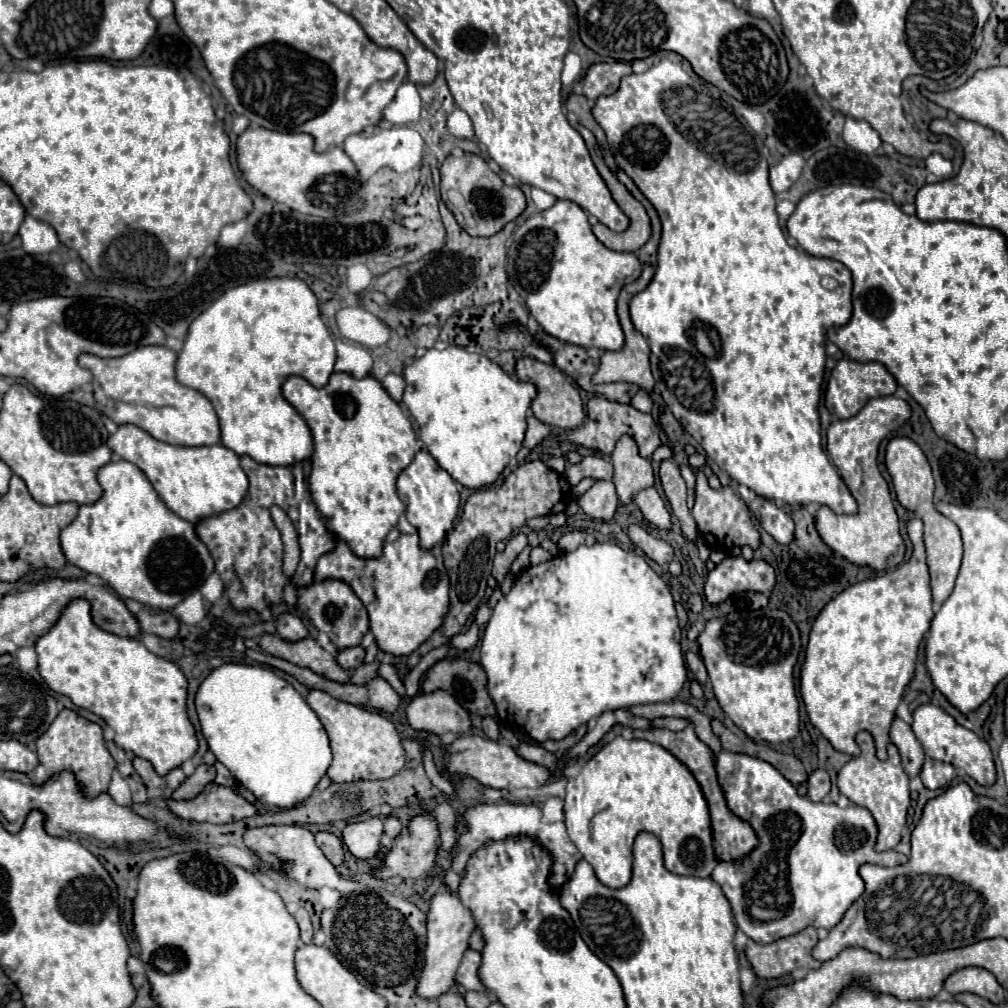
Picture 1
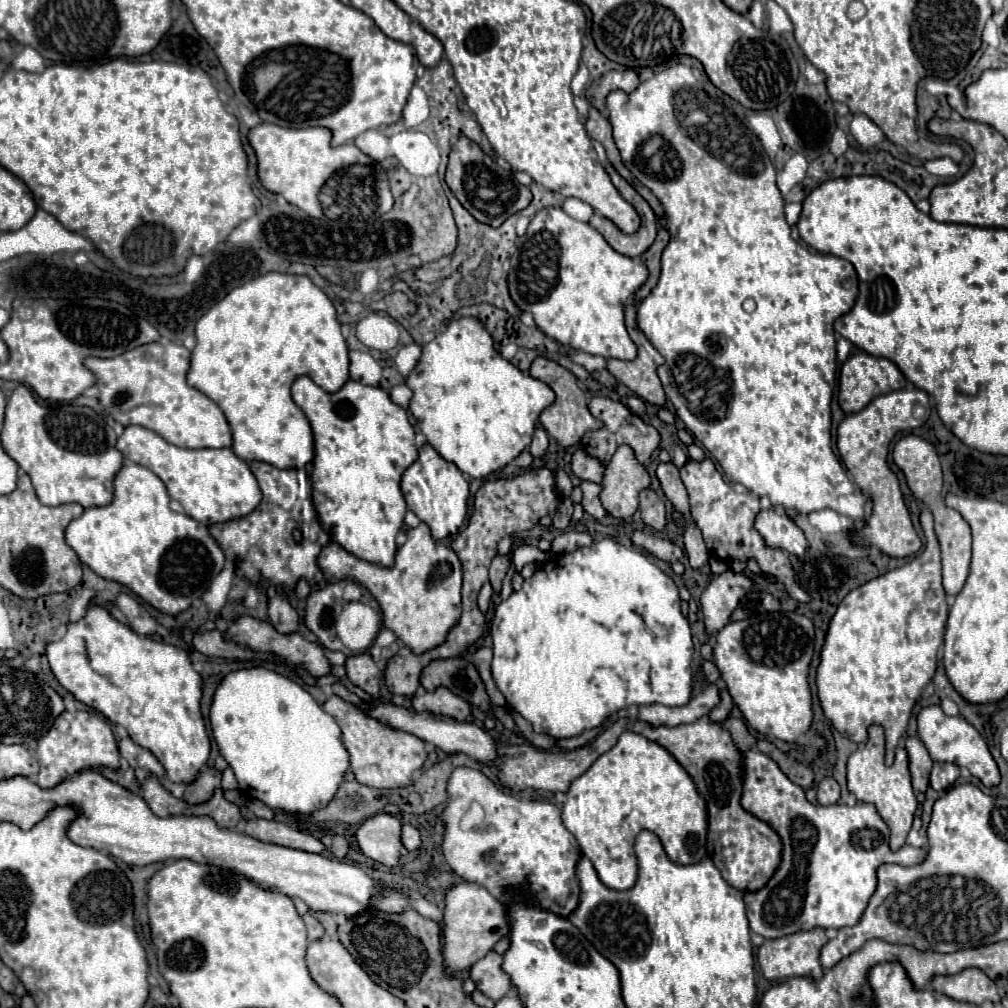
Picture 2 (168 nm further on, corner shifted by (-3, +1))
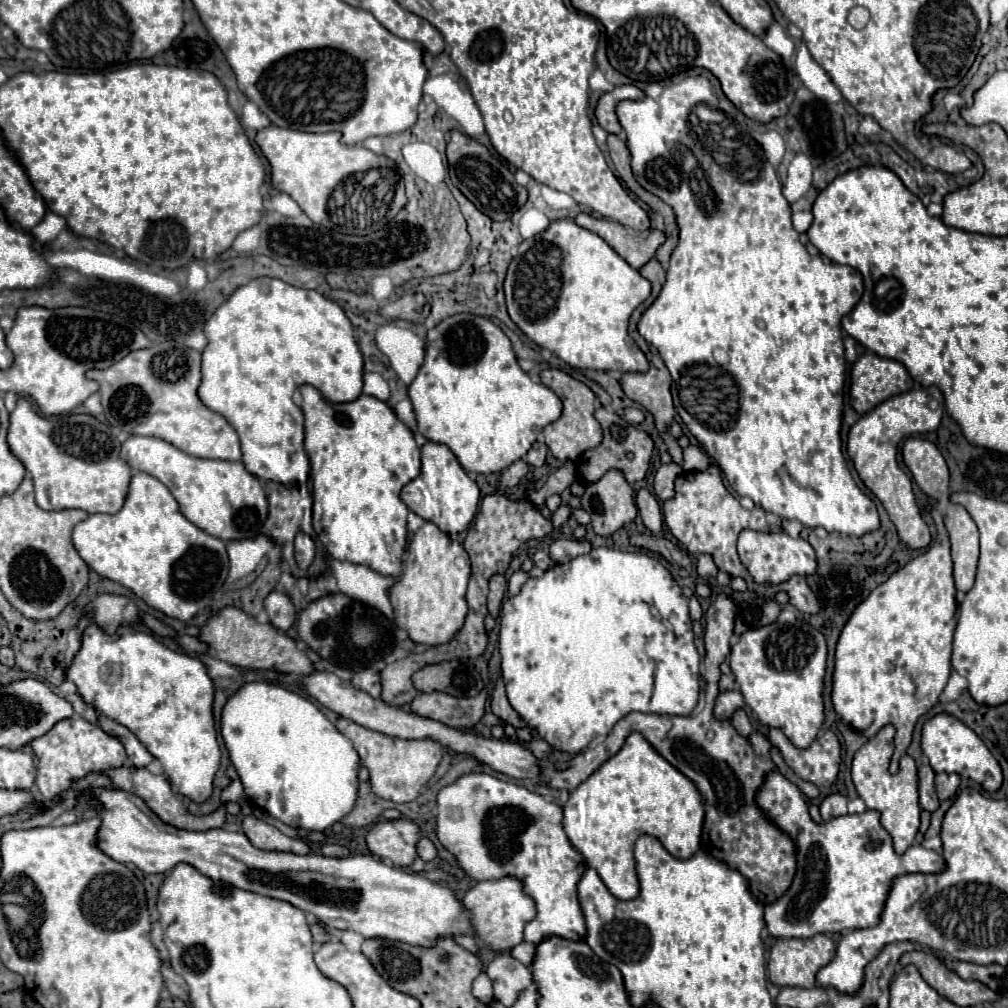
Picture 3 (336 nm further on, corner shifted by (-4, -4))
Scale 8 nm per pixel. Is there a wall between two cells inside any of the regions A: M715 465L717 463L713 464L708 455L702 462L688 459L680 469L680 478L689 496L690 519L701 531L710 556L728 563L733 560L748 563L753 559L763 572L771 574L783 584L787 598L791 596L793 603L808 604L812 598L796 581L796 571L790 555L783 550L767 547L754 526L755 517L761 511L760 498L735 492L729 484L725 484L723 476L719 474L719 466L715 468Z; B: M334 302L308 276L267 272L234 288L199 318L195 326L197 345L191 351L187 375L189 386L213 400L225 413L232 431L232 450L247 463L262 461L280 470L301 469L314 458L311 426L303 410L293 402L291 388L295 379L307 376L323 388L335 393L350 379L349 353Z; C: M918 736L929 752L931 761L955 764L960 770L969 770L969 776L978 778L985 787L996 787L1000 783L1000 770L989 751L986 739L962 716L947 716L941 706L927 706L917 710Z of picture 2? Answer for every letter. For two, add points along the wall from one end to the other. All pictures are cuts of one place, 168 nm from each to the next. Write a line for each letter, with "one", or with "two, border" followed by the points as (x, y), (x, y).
A: one
B: one
C: one

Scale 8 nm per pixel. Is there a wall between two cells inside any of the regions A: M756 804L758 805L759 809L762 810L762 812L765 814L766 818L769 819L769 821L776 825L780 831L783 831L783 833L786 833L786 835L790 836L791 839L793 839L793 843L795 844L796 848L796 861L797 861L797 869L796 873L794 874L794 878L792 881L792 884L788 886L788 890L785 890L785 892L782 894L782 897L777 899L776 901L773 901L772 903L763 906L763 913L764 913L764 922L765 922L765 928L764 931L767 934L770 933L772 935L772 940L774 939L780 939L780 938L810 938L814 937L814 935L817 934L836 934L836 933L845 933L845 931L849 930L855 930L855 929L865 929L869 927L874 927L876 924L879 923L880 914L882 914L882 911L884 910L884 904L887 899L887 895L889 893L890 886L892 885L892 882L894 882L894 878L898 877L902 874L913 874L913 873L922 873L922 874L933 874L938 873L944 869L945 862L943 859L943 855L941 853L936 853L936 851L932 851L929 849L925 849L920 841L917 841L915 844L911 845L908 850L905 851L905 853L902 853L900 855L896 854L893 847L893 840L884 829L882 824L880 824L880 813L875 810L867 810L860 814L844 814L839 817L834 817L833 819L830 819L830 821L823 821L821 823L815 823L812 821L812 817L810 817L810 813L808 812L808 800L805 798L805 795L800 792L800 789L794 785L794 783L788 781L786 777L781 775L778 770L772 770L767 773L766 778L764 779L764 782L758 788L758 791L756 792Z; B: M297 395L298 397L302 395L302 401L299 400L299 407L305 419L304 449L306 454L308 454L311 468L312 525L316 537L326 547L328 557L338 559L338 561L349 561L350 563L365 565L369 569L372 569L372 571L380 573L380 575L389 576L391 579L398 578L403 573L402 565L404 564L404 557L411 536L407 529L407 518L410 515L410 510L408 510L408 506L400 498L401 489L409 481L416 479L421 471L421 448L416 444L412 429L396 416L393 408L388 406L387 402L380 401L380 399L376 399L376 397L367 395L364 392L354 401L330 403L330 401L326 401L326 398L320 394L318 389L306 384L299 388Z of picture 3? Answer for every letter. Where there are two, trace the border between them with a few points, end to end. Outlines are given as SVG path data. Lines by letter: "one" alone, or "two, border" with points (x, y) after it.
A: one
B: one

